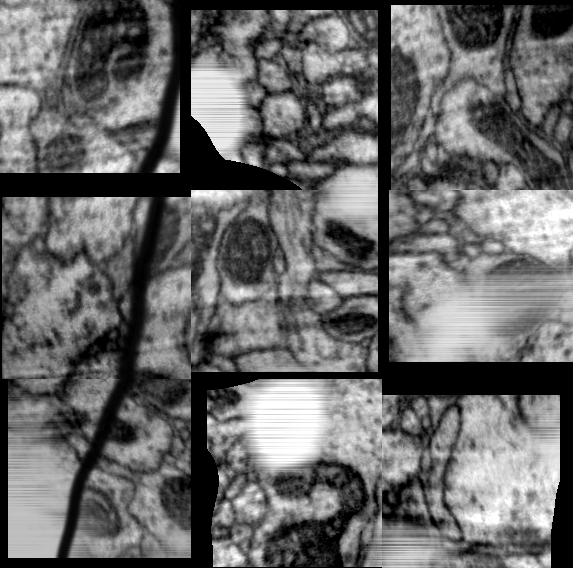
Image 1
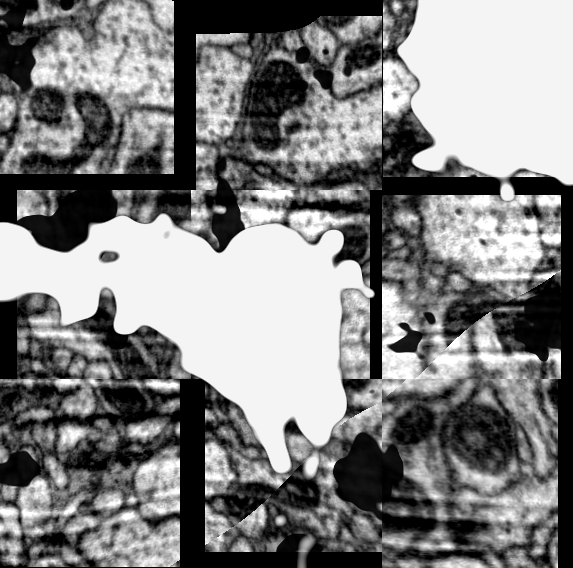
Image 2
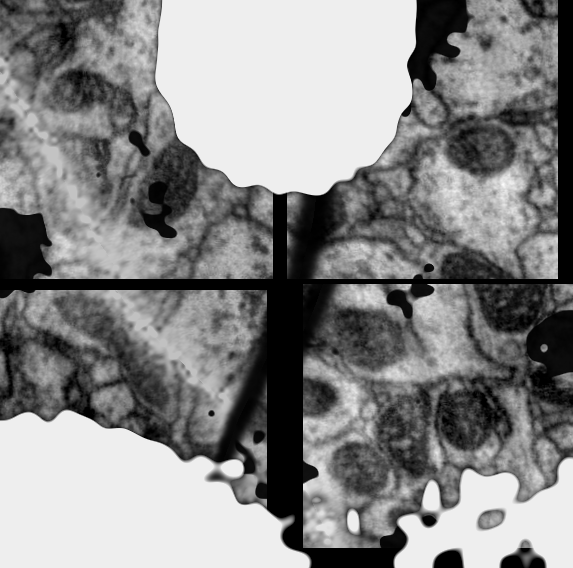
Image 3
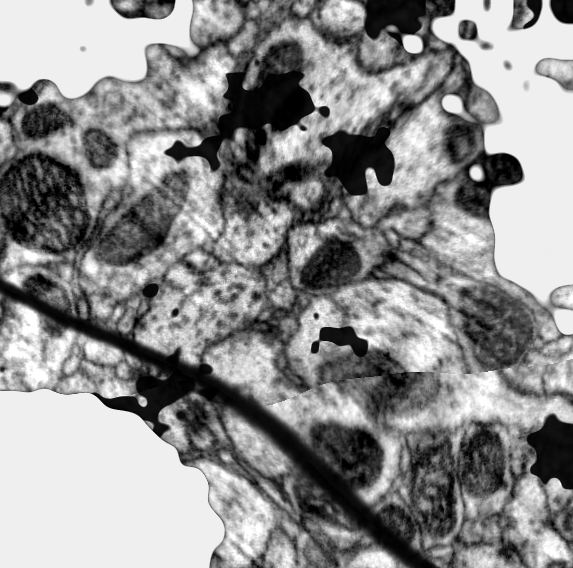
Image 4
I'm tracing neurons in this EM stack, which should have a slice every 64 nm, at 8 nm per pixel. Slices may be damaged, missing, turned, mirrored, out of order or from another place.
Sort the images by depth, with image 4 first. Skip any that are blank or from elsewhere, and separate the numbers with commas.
4, 3, 1, 2

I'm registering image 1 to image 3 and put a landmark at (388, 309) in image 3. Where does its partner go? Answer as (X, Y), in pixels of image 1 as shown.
(394, 325)

